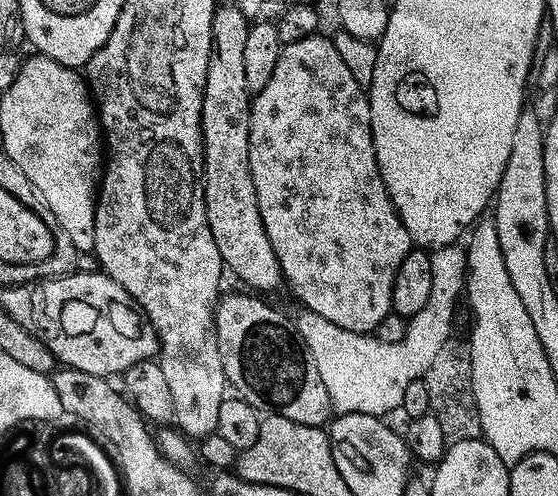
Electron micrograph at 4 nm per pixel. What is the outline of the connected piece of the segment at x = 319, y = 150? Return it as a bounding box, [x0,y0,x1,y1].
[250,36,412,334]

